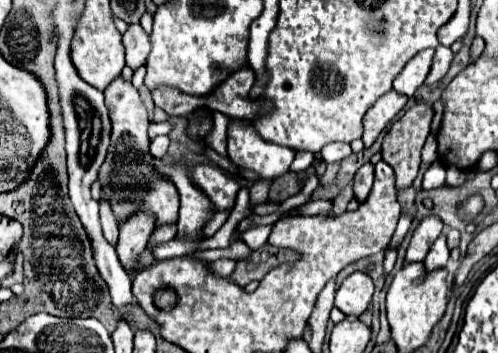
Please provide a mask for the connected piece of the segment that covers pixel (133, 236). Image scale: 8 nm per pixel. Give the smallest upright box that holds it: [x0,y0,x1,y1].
[117,212,155,270]

